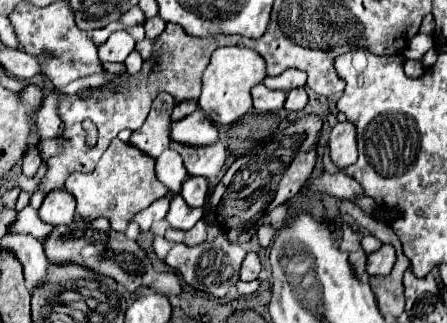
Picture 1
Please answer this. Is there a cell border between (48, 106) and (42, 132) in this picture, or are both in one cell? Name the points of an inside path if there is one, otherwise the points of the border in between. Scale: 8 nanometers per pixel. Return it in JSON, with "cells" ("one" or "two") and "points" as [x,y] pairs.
{"cells":"one","points":[[49,119]]}

